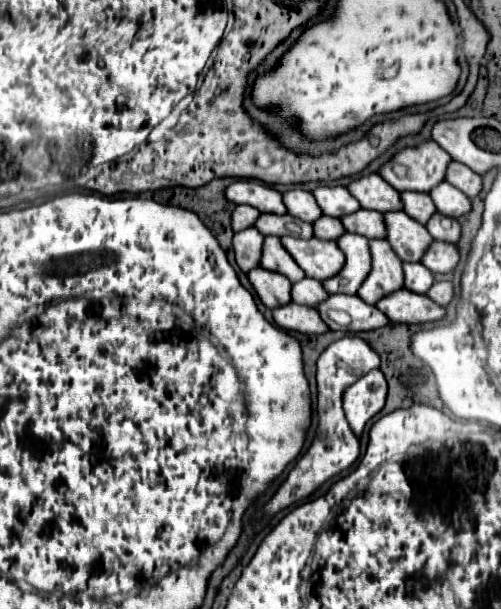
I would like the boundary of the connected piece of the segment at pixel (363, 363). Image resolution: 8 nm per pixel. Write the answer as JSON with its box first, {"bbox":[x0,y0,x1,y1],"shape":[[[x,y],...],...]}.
{"bbox":[264,336,380,514],"shape":[[[346,336],[346,338],[330,344],[318,358],[316,366],[318,366],[316,380],[318,380],[318,418],[320,418],[316,438],[314,438],[312,446],[306,450],[306,454],[296,462],[296,466],[292,468],[292,472],[288,474],[284,484],[278,488],[278,492],[272,496],[272,500],[264,506],[266,514],[276,514],[278,510],[310,496],[326,480],[330,480],[332,476],[350,468],[360,456],[360,440],[352,432],[352,428],[344,416],[342,394],[344,394],[344,388],[352,386],[364,374],[380,368],[380,356],[362,338]]]}

